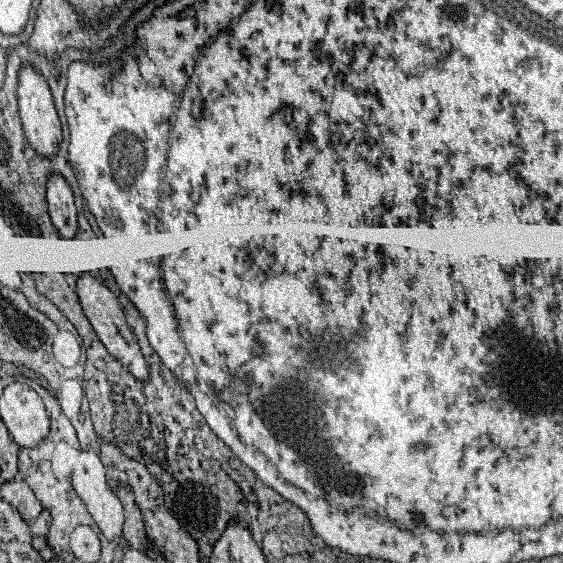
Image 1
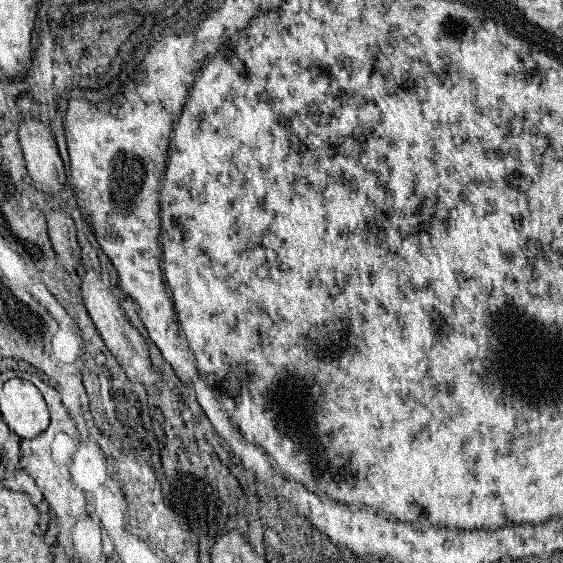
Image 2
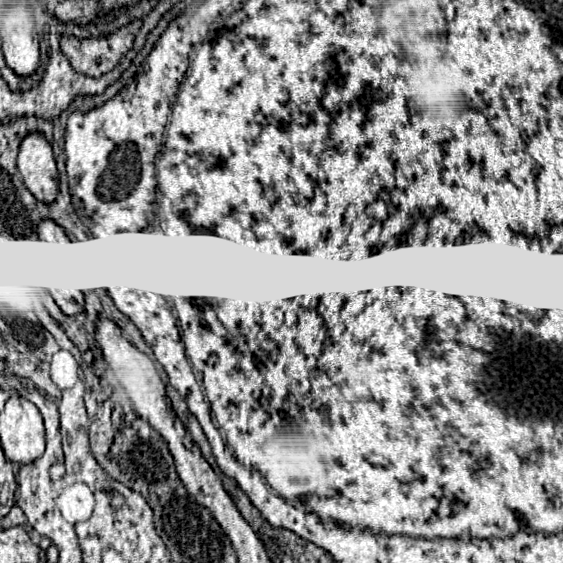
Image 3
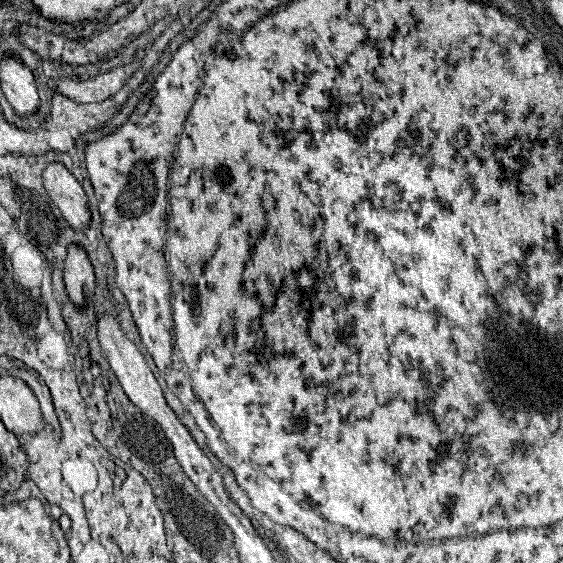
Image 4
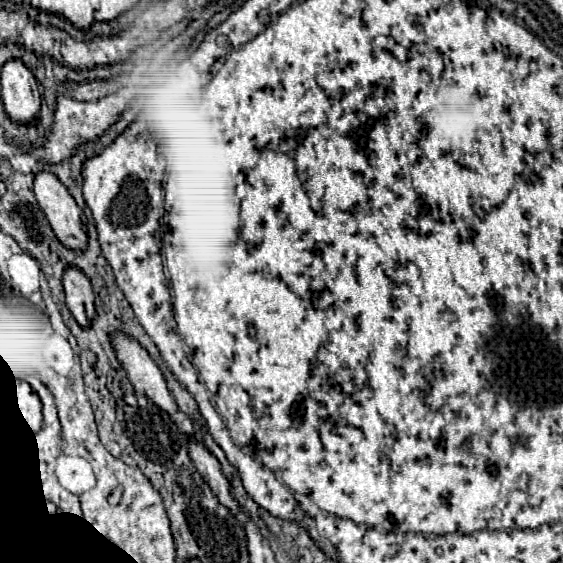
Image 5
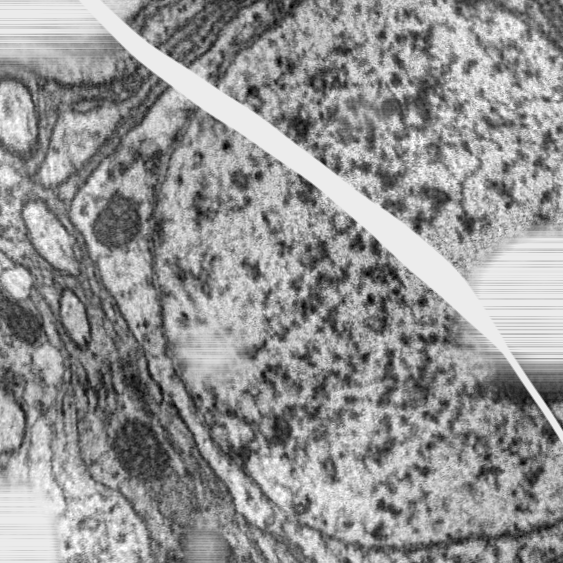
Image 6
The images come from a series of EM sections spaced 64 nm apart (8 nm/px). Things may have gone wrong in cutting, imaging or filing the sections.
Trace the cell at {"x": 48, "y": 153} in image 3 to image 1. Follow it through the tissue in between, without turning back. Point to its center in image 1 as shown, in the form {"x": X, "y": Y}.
{"x": 42, "y": 127}

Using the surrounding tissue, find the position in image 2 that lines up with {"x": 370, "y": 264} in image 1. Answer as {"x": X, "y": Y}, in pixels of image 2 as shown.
{"x": 370, "y": 257}

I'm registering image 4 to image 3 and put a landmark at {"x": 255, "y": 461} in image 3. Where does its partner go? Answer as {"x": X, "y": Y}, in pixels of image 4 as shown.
{"x": 254, "y": 452}

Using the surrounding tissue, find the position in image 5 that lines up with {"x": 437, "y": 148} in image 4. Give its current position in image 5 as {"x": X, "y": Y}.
{"x": 441, "y": 152}

